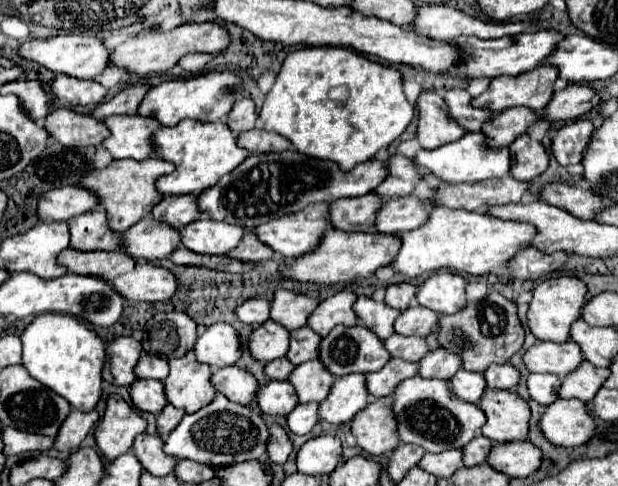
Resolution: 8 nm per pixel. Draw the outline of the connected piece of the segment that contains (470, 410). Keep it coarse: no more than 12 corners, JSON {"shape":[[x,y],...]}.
{"shape":[[412,376],[396,386],[400,442],[462,448],[486,422],[450,382]]}

